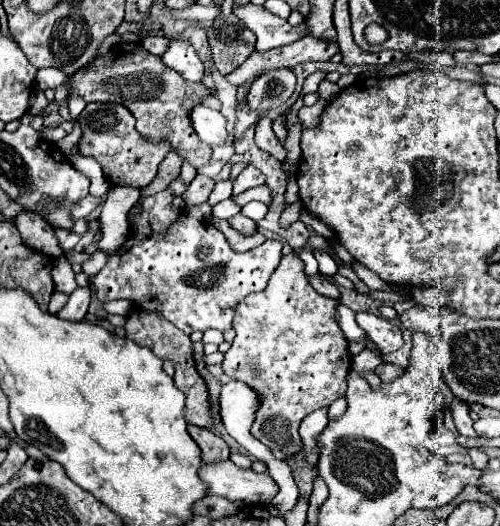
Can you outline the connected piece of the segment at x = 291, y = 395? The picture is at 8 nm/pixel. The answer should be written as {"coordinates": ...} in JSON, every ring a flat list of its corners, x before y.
{"coordinates":[[296,255,282,257,282,263,270,275,270,283,264,291,248,295,238,303,234,317,234,343,228,349,222,369,226,375,248,383,260,395,260,409,256,413,256,421,252,425,252,433,270,449,280,449,286,457,298,455,298,427,300,421,320,409,330,407,330,403,346,393,346,377,352,367,352,357,348,353,348,341,340,327,334,321,338,301,332,301,320,293,316,293,308,277,304,275,304,263]]}

